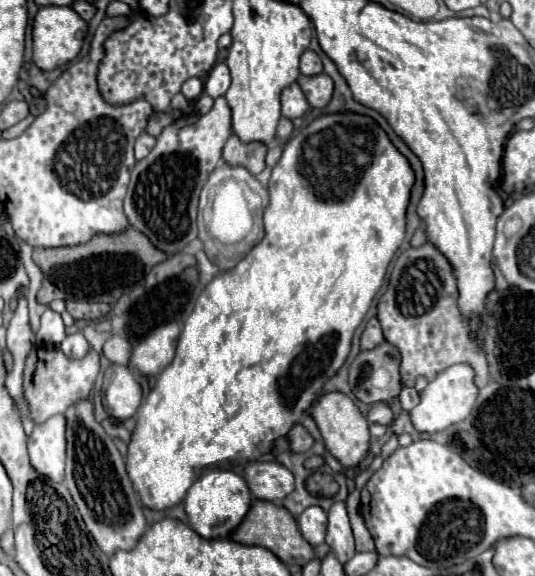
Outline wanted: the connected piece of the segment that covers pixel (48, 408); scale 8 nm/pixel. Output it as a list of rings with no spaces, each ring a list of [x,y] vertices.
[[[59,348],[33,350],[27,358],[23,374],[25,400],[29,404],[29,416],[33,418],[33,422],[37,424],[45,422],[55,414],[63,414],[71,404],[85,400],[95,384],[97,374],[99,374],[99,354],[95,350],[91,350],[91,354],[87,354],[87,358],[79,362],[67,358]]]

